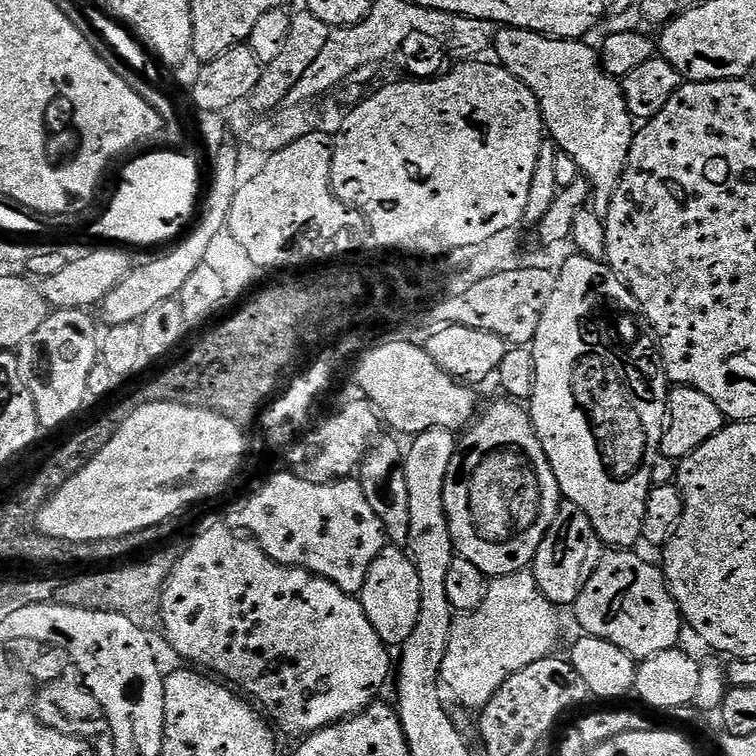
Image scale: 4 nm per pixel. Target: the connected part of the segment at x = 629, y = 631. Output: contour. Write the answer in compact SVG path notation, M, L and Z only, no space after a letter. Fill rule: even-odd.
M636 550L605 551L574 605L581 633L614 642L618 650L626 650L637 662L677 647L682 627L680 607L670 594L663 571L638 553Z

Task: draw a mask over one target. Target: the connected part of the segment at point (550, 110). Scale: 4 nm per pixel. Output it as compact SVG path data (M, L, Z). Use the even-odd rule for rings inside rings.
M501 27L496 33L494 53L502 67L517 76L536 95L551 143L577 163L579 171L592 185L590 200L595 211L604 214L608 211L608 204L614 198L616 187L620 185L620 176L628 164L634 121L628 113L621 81L606 71L599 51L584 43L588 42L583 39L558 40L554 36L543 36L541 32L531 32L525 28Z

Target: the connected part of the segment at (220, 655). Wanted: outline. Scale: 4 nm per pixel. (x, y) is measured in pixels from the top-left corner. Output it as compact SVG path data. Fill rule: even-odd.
M224 522L212 524L205 532L198 533L193 538L192 545L181 551L180 561L173 567L172 575L164 584L164 590L158 597L159 604L160 624L164 627L164 636L168 639L169 646L184 659L181 661L191 662L193 665L223 678L229 685L235 686L245 697L255 701L271 717L277 729L285 728L286 731L293 732L296 738L328 728L340 720L347 720L348 717L356 716L365 708L369 708L379 697L376 695L387 684L389 687L390 677L394 672L394 656L393 653L392 656L388 653L391 652L389 645L384 644L382 638L378 638L374 626L370 626L370 618L366 618L366 610L362 610L359 599L353 593L344 592L334 582L321 576L315 576L313 572L307 572L304 568L291 568L274 562L274 558L266 555L255 540L241 534L237 529L229 528Z

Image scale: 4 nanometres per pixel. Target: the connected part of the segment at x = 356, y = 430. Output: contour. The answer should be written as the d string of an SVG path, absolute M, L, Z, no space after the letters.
M367 398L359 399L342 405L317 428L309 427L287 449L287 467L295 476L315 484L335 484L338 480L349 479L359 469L360 463L368 455L370 441L381 431L379 428L382 428L381 417L372 403Z

